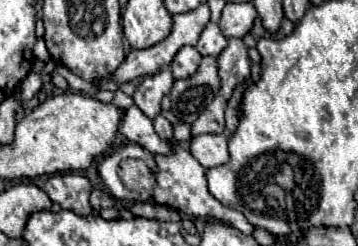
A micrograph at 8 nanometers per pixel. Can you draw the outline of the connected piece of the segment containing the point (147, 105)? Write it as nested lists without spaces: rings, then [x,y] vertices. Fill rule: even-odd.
[[[163,68],[153,76],[145,76],[139,82],[139,86],[137,86],[137,90],[131,98],[145,116],[155,118],[161,112],[161,98],[165,94],[169,94],[169,90],[173,86],[173,80],[175,78],[171,76],[171,70]]]

